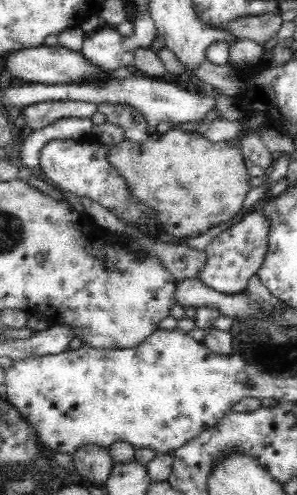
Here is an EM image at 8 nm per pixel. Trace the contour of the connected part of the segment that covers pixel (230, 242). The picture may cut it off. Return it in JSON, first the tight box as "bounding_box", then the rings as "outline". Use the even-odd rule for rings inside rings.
{"bounding_box":[197,209,269,295],"outline":[[[251,209],[235,221],[226,225],[217,238],[214,238],[206,248],[207,263],[197,276],[206,286],[232,295],[246,291],[248,280],[260,268],[266,252],[269,234],[269,222],[262,217],[258,209]]]}

